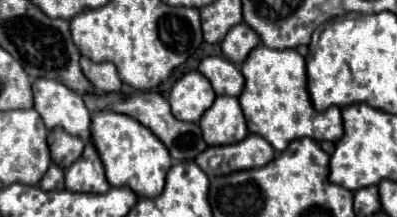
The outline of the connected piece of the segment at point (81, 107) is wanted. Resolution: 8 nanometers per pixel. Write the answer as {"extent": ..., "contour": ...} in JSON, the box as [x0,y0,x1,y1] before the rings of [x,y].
{"extent":[33,78,91,142],"contour":[[[39,78],[33,82],[33,96],[35,110],[49,130],[59,126],[85,142],[91,138],[91,112],[77,92],[57,80]]]}

